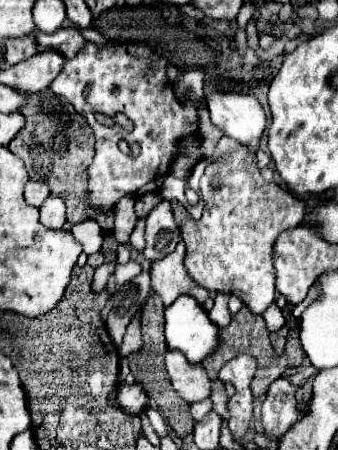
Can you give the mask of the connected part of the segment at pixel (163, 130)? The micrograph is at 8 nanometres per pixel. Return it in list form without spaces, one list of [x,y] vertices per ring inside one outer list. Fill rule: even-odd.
[[[86,42],[86,50],[82,50],[82,54],[78,54],[78,58],[66,60],[66,66],[58,74],[58,78],[50,84],[50,90],[58,96],[64,96],[76,108],[76,112],[88,122],[88,126],[94,132],[96,156],[88,168],[88,176],[90,176],[88,192],[90,192],[92,206],[110,208],[126,194],[144,196],[148,192],[160,190],[162,186],[158,186],[158,184],[162,184],[162,180],[168,176],[168,166],[174,158],[176,142],[184,136],[198,132],[196,110],[190,104],[182,104],[176,98],[174,86],[170,84],[170,80],[166,76],[166,64],[168,62],[164,58],[154,56],[152,62],[146,62],[146,60],[128,56],[124,48],[116,50],[110,46],[110,48],[100,50],[96,44]],[[120,140],[138,144],[140,154],[138,156],[120,154],[120,148],[118,148]]]

